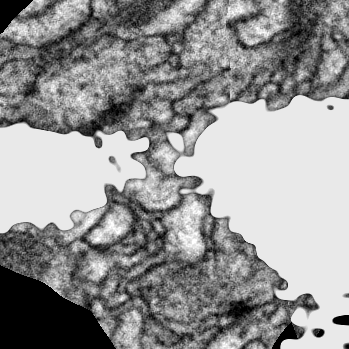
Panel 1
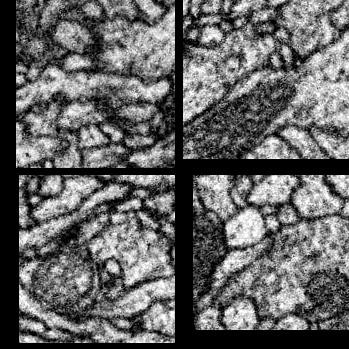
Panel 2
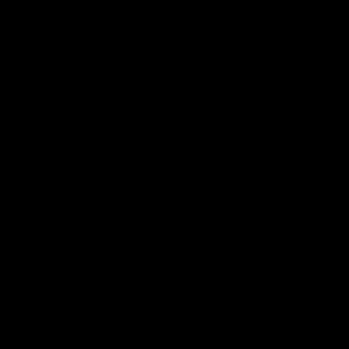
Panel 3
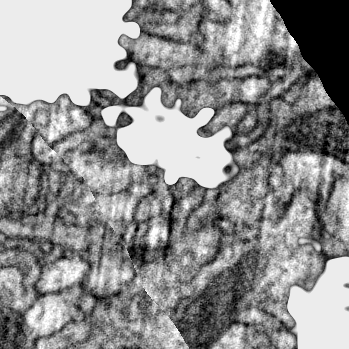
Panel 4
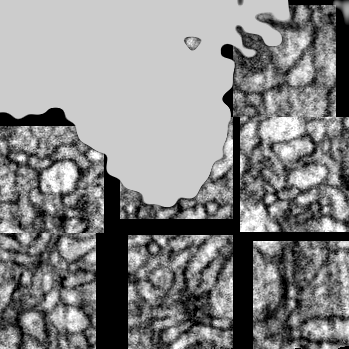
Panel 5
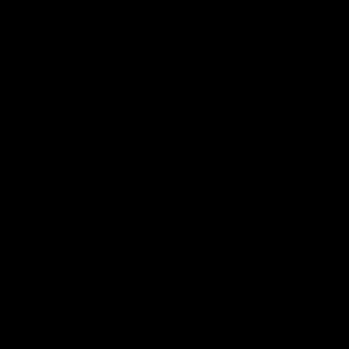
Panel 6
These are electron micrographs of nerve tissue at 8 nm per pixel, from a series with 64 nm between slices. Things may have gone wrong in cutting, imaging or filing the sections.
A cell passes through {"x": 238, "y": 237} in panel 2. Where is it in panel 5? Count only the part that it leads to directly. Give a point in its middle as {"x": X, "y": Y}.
{"x": 283, "y": 126}

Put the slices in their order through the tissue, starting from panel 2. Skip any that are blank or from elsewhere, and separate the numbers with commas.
2, 4, 1, 5

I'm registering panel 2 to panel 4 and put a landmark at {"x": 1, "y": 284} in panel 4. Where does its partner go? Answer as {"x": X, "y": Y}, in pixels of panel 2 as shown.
{"x": 210, "y": 187}

